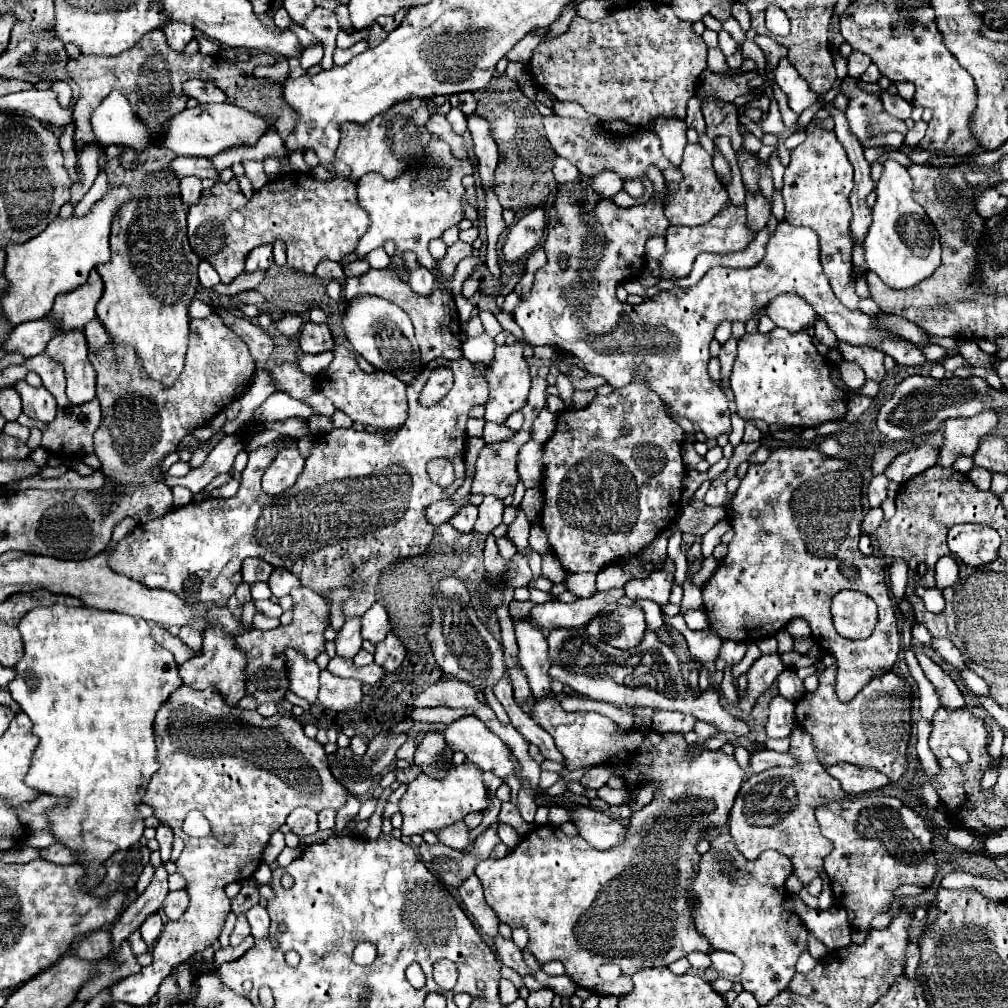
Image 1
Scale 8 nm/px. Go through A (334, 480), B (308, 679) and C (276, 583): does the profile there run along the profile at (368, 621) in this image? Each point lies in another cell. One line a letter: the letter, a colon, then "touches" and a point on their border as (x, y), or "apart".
A: touches (368, 608)
B: apart
C: apart

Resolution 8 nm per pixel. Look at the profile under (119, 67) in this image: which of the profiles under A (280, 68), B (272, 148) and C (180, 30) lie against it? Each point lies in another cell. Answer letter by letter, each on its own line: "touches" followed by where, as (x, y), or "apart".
A: touches (262, 65)
B: touches (277, 131)
C: touches (167, 41)

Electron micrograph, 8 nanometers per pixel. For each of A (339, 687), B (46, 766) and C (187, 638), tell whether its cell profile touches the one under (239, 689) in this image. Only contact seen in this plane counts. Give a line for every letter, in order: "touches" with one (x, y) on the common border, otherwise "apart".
A: apart
B: touches (179, 675)
C: touches (201, 643)

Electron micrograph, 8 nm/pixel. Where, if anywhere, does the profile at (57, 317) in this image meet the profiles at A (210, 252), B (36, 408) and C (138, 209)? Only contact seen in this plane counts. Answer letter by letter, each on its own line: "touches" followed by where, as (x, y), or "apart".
A: apart
B: apart
C: touches (102, 292)

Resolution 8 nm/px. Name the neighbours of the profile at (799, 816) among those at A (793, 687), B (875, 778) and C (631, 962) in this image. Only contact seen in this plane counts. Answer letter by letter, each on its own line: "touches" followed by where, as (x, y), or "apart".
A: apart
B: touches (836, 781)
C: touches (735, 798)

